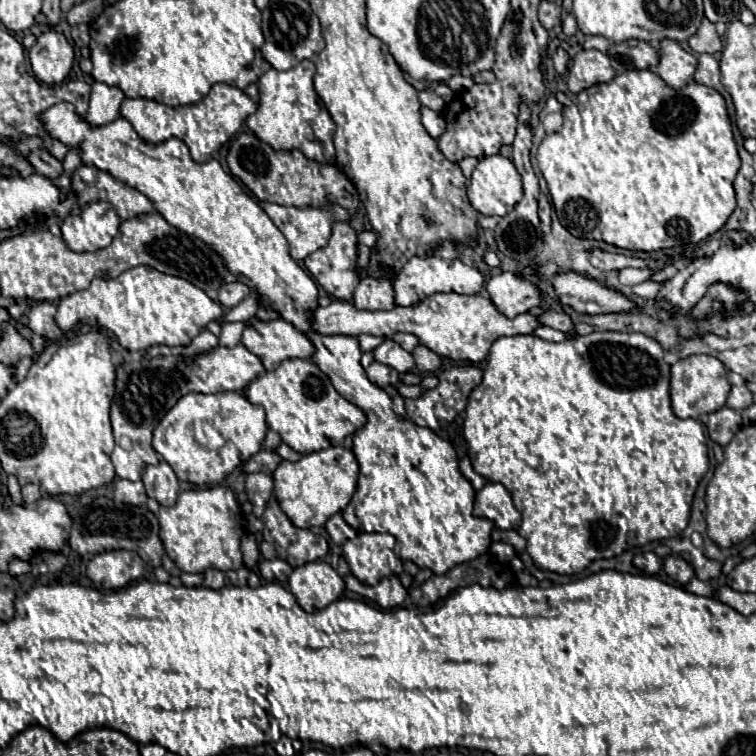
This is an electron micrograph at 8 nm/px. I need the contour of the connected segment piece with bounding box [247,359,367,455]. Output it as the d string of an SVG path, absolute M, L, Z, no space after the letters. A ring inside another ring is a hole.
M287 359L275 371L257 377L247 387L247 399L265 409L267 425L301 455L343 443L347 435L359 431L367 421L365 413L343 399L329 377L309 359Z

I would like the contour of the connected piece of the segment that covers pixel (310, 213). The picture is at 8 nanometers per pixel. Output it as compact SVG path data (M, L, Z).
M259 201L259 205L265 209L265 213L269 215L269 219L275 223L275 227L289 241L289 245L291 245L291 257L295 261L303 261L313 251L325 247L327 241L329 241L329 237L331 237L333 223L337 223L337 221L349 223L353 219L353 215L345 207L341 207L341 205L333 203L333 201L327 201L323 207L301 207L301 209L297 209L297 207L281 207L277 203L263 203L263 201Z

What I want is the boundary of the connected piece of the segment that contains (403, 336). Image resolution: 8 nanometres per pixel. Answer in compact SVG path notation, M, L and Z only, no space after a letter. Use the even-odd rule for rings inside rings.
M397 333L395 343L399 343L405 351L413 351L419 345L419 339L415 335L411 335L411 333Z

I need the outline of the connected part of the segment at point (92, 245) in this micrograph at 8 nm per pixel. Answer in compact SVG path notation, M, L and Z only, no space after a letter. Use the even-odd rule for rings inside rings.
M89 203L79 217L67 217L61 225L61 237L71 251L97 251L107 247L121 219L117 217L111 203Z

